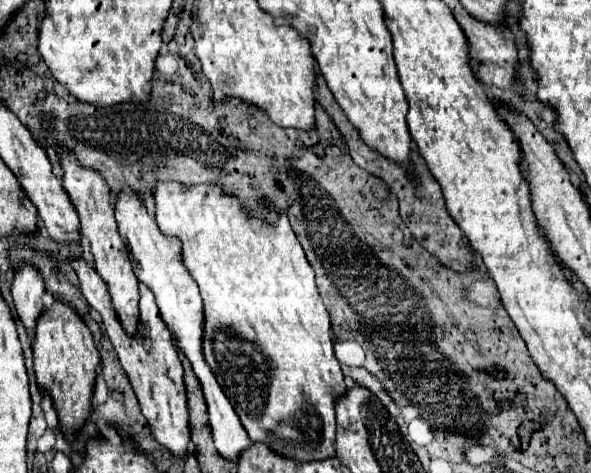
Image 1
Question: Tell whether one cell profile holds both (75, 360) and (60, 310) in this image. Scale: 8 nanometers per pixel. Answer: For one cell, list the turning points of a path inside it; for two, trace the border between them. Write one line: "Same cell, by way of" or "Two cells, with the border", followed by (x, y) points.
Same cell, by way of (77, 355), (74, 322)

